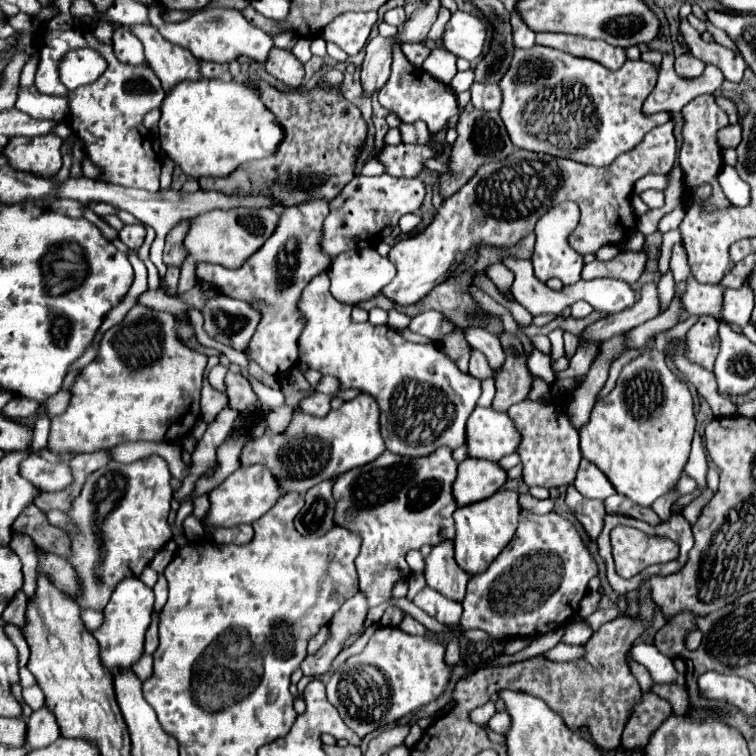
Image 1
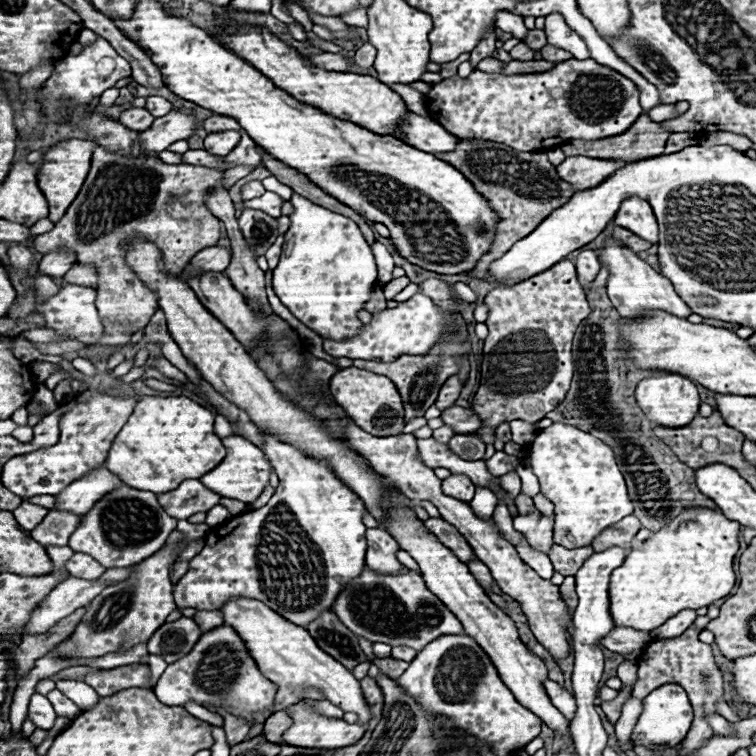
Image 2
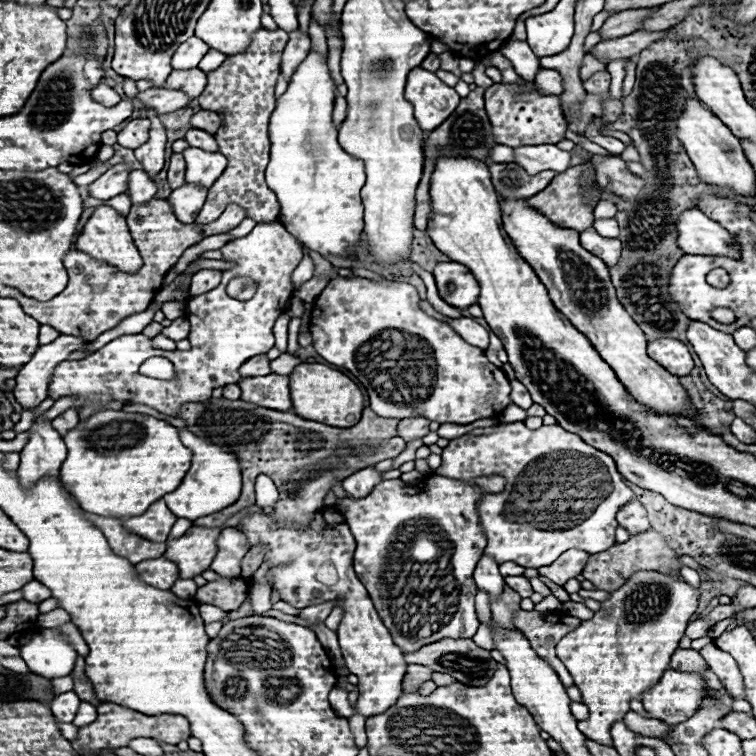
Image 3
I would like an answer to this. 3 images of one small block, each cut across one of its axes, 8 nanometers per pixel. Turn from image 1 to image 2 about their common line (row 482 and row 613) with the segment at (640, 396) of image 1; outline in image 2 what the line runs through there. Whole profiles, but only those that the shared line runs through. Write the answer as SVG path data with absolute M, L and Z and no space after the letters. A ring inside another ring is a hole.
M684 508L684 512L676 516L676 520L668 522L660 532L654 532L646 542L634 548L626 556L624 564L612 572L608 592L610 592L610 612L614 624L650 632L662 626L668 618L672 618L680 610L686 608L698 610L728 596L736 580L732 570L732 560L734 554L738 552L738 534L740 534L740 524L724 518L716 510Z

